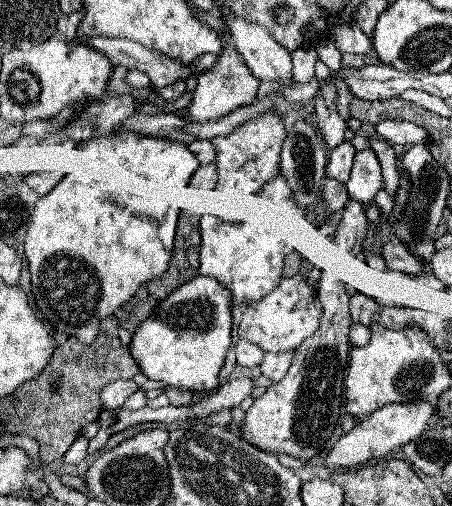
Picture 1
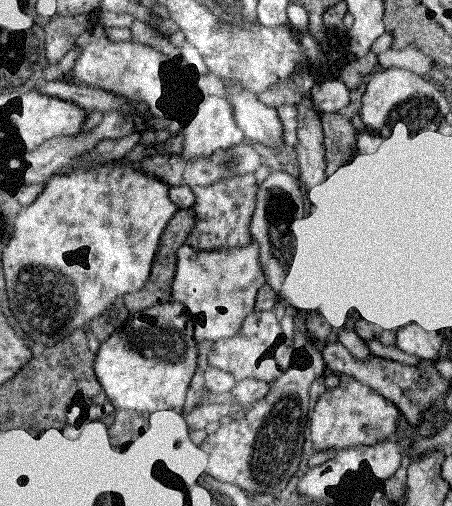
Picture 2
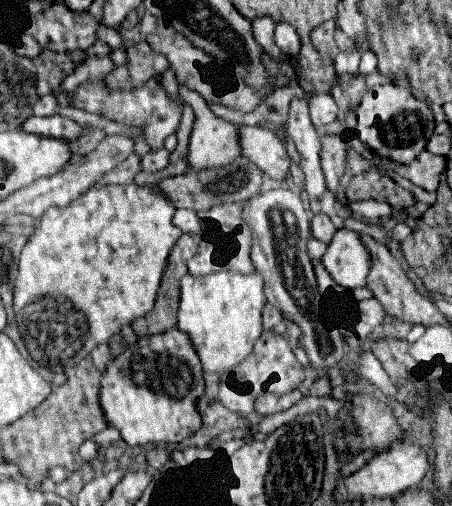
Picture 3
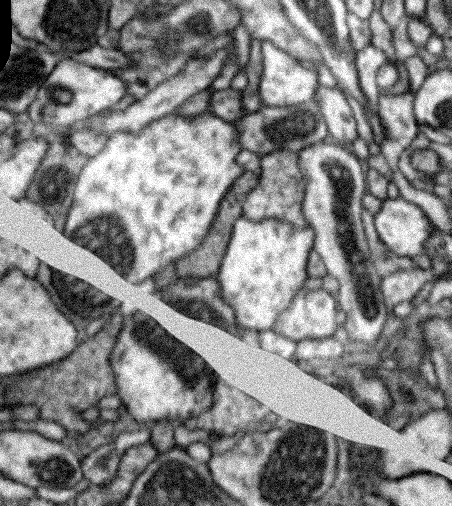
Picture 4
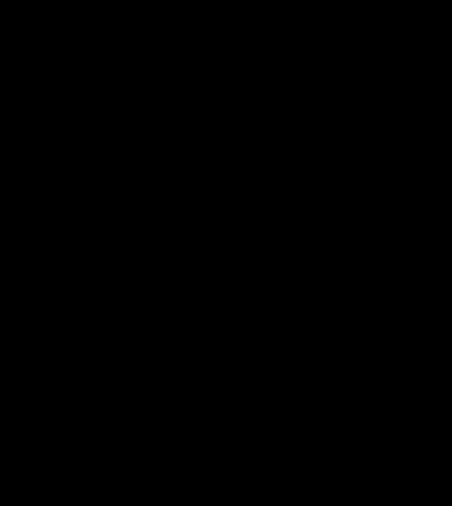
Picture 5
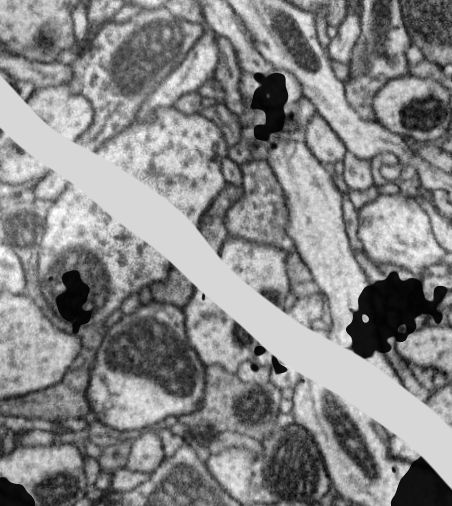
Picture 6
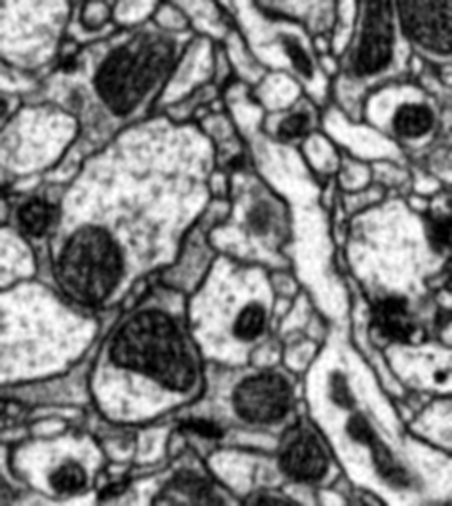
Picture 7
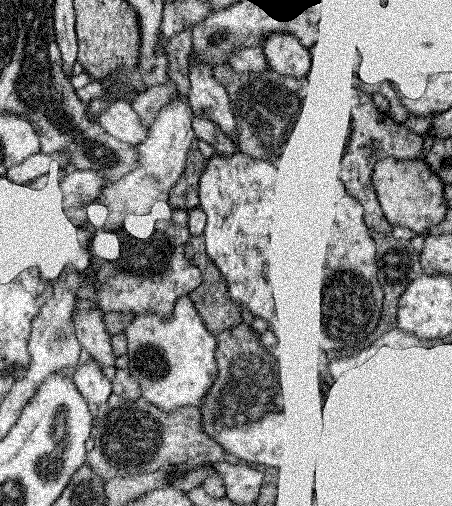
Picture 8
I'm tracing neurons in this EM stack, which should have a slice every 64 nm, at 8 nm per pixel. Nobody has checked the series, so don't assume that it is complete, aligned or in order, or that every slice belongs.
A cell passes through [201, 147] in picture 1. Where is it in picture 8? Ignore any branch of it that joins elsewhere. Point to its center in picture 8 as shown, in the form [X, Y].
[196, 219]

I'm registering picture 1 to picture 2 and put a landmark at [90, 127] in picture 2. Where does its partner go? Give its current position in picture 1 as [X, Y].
[110, 78]

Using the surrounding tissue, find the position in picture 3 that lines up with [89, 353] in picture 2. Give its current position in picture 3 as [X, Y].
[101, 385]

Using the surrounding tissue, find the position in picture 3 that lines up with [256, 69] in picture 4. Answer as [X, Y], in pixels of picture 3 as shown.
[186, 124]

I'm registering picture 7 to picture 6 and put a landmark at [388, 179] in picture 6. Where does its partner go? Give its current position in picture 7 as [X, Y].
[382, 186]

